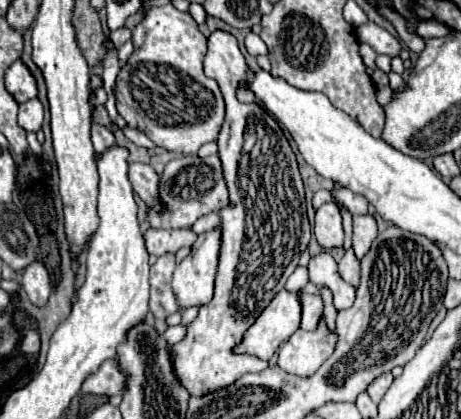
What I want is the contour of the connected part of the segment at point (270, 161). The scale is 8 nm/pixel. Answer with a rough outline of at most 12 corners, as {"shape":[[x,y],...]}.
{"shape":[[233,34],[207,38],[231,202],[215,294],[171,348],[191,396],[269,366],[231,348],[311,238],[285,134],[235,98]]}

